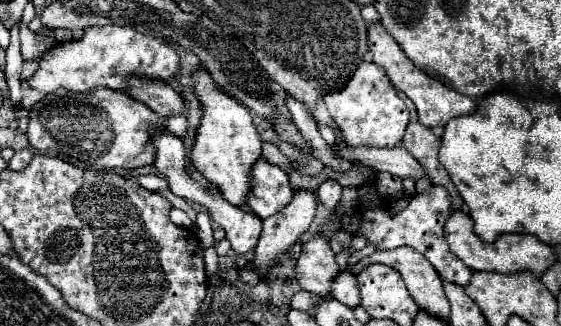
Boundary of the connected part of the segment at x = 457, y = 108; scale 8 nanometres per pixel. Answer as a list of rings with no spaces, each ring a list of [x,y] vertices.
[[[370,25],[368,27],[368,45],[370,45],[370,51],[374,55],[374,63],[384,67],[390,83],[396,89],[400,89],[406,97],[412,99],[412,103],[416,105],[416,111],[418,111],[418,119],[424,127],[430,127],[430,129],[432,127],[444,127],[450,119],[454,119],[458,115],[470,115],[478,107],[478,101],[474,101],[466,95],[460,95],[458,91],[442,85],[438,79],[432,79],[430,75],[416,69],[416,65],[412,65],[412,61],[404,55],[404,51],[392,39],[392,35],[388,35],[382,29],[382,25]]]

